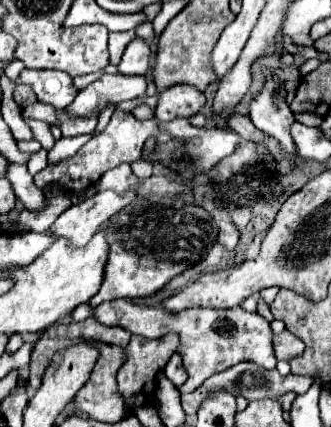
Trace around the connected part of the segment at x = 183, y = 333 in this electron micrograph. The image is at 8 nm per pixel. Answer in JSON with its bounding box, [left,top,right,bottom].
[93,299,277,393]

